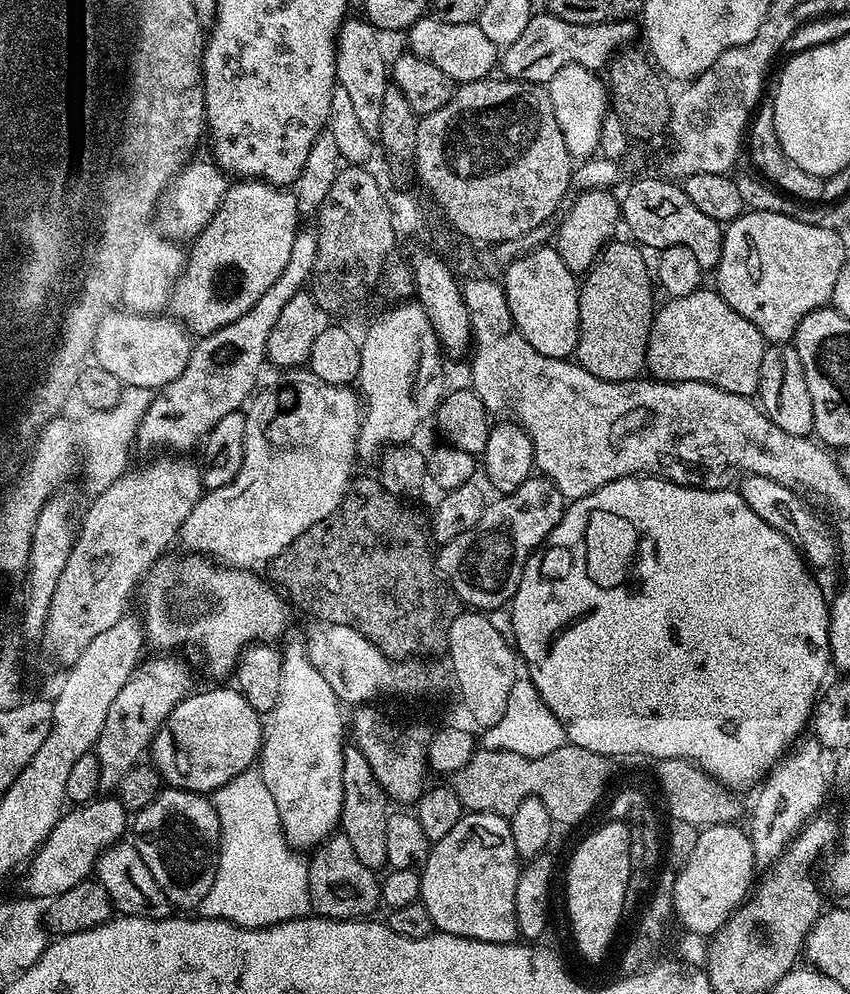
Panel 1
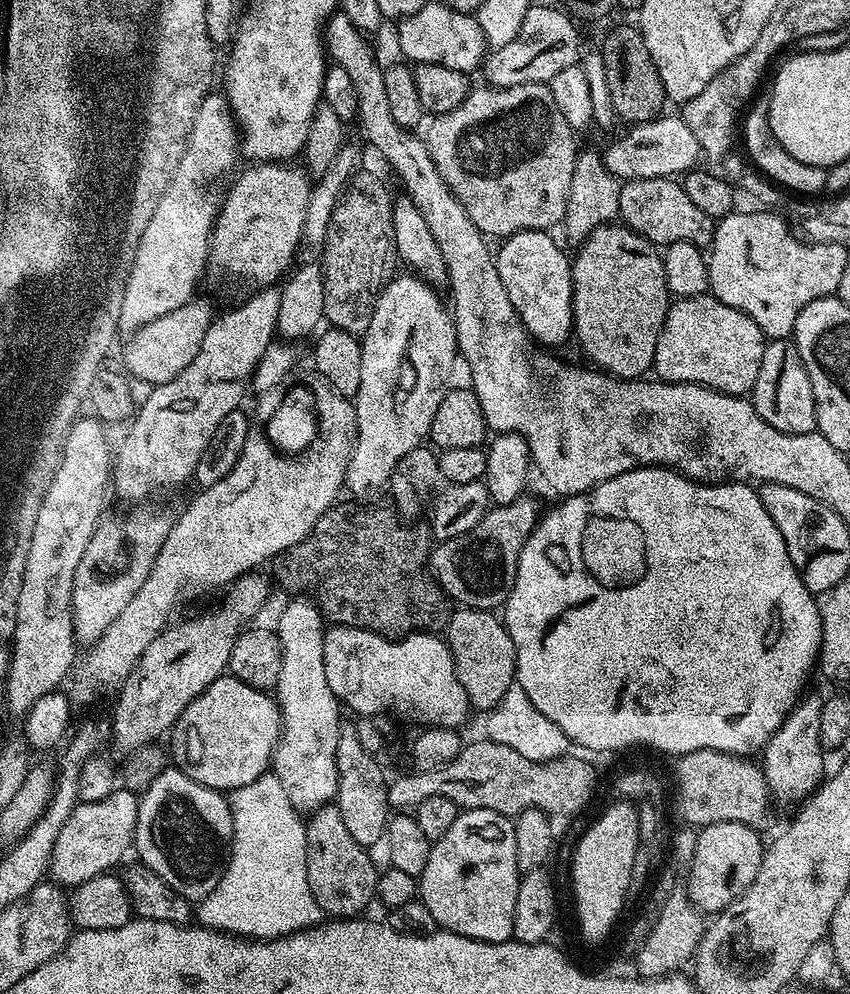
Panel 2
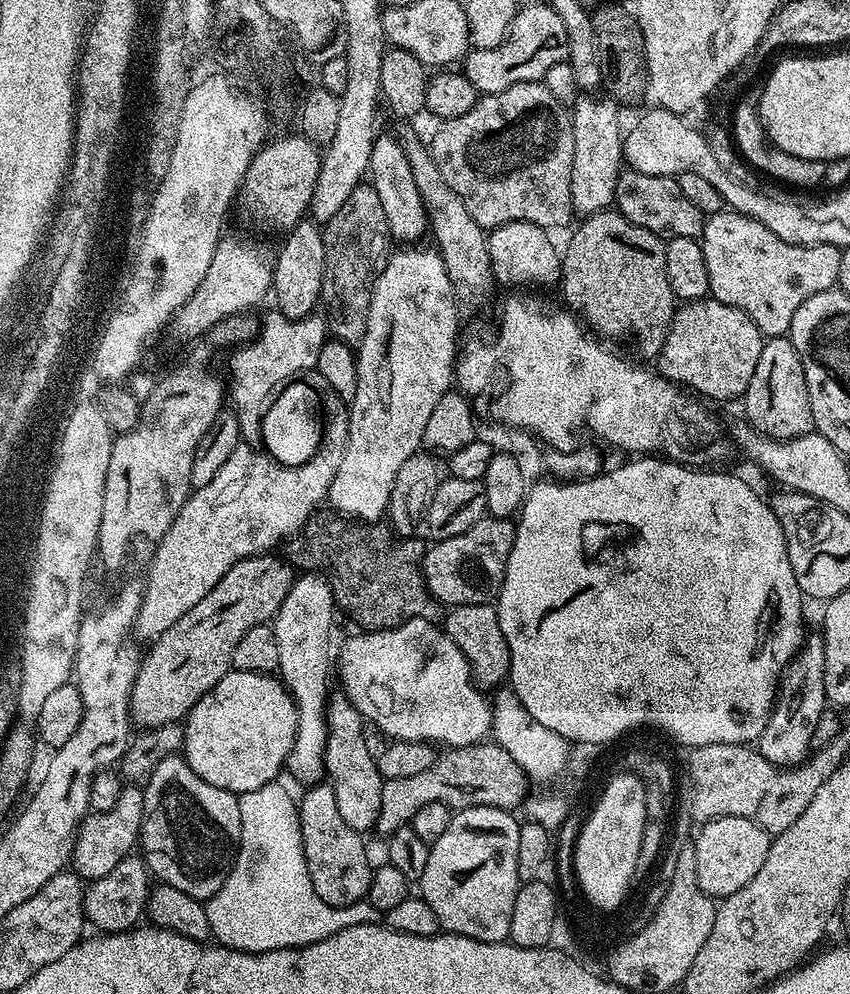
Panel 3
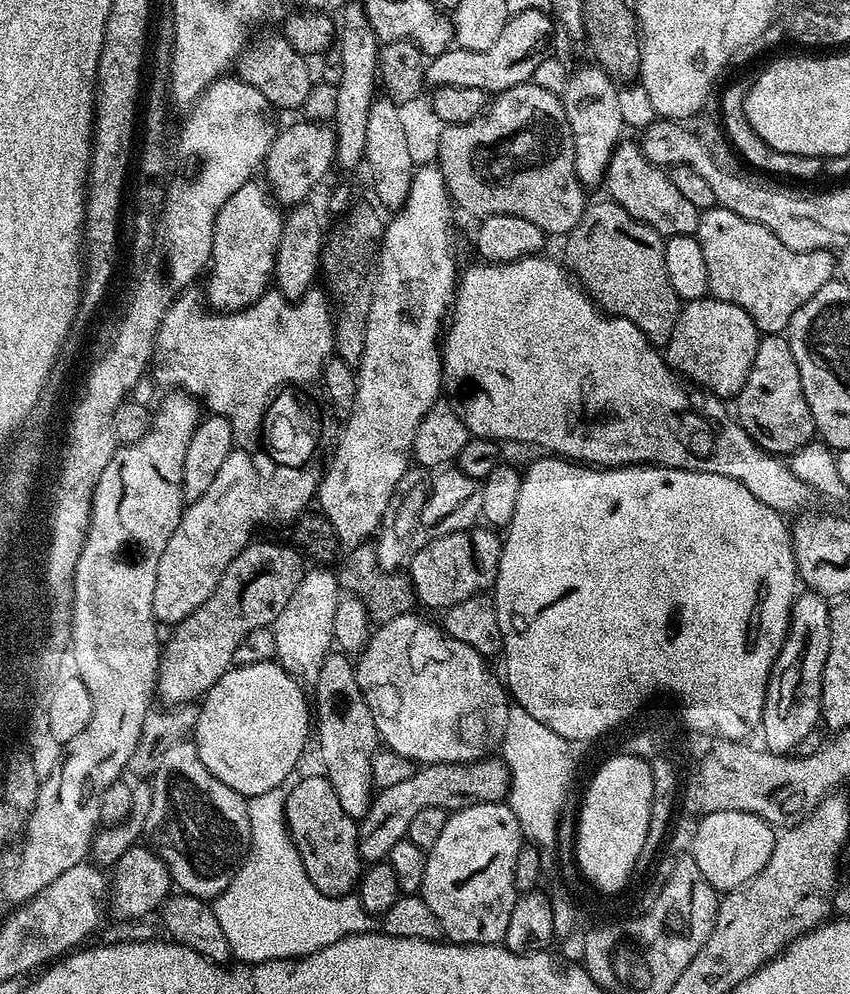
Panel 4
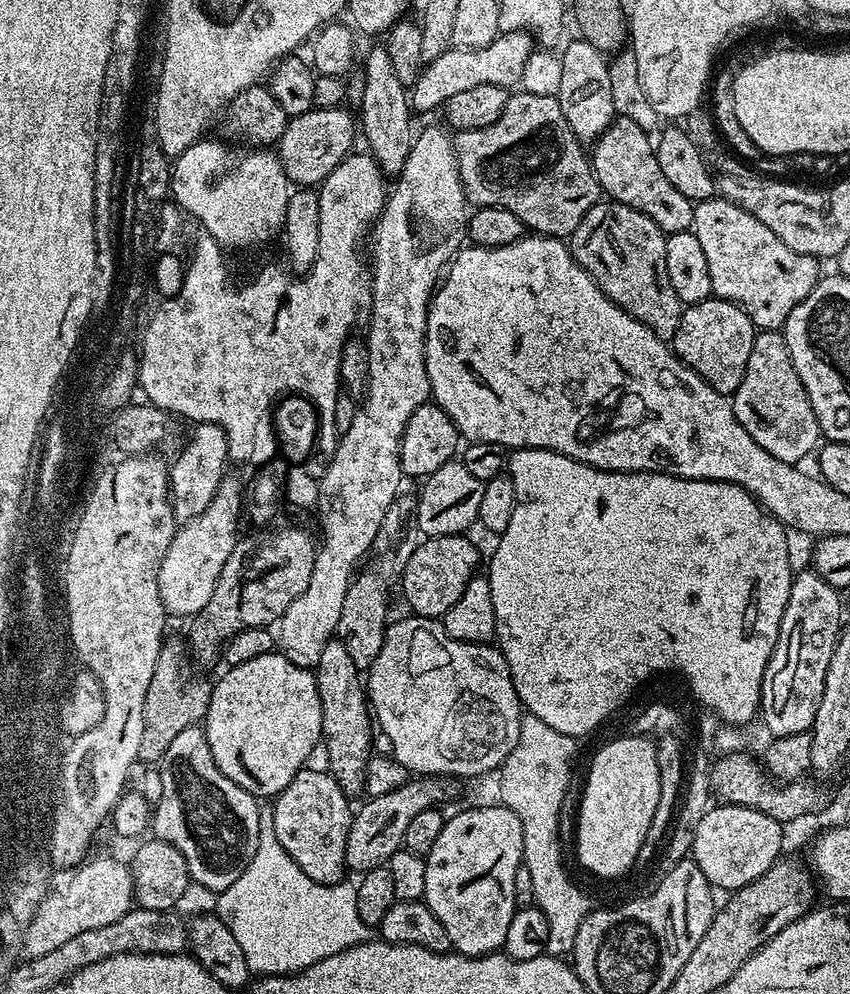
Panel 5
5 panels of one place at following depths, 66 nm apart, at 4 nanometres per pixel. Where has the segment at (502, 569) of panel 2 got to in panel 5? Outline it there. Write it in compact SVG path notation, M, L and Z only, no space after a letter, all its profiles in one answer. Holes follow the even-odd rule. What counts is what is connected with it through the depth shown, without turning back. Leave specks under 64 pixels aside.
M467 535L429 536L421 539L420 544L410 554L410 562L406 562L406 570L402 574L398 588L404 591L408 604L417 616L442 618L454 602L462 596L462 590L477 575L480 564L480 552L468 541Z

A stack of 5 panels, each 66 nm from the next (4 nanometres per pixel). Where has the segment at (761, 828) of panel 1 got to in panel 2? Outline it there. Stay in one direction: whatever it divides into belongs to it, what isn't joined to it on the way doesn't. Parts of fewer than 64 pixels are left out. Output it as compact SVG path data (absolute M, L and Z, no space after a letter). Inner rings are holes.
M807 696L797 700L788 717L782 722L782 726L768 739L762 749L764 777L775 799L777 796L780 800L803 801L820 787L822 777L825 775L825 753L820 747L818 734L822 700L821 697Z

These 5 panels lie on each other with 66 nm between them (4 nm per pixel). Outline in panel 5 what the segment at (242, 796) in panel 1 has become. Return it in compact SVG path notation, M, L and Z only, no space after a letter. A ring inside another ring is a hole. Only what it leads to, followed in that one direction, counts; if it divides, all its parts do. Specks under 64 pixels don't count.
M271 811L260 813L260 837L258 850L254 850L254 858L250 858L250 866L242 870L242 874L225 892L215 897L215 915L228 927L230 934L242 946L242 954L246 954L246 966L249 973L266 976L290 976L293 972L301 972L324 958L330 958L347 948L365 944L373 939L374 932L369 925L362 922L358 914L358 894L356 884L345 878L338 884L319 884L306 874L286 854L282 842L278 842L278 834L274 832Z

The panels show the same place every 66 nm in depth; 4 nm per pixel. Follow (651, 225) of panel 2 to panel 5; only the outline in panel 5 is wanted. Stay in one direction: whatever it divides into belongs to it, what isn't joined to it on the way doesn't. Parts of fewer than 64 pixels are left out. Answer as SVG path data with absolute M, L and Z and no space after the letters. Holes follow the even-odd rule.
M617 115L610 127L605 132L601 132L591 145L590 163L592 172L600 183L600 191L607 199L617 200L619 204L625 204L642 214L646 214L646 218L653 220L666 234L687 232L691 229L693 201L687 200L668 181L666 174L662 174L662 166L658 166L653 137L646 130L642 130L642 127L638 126L637 123Z

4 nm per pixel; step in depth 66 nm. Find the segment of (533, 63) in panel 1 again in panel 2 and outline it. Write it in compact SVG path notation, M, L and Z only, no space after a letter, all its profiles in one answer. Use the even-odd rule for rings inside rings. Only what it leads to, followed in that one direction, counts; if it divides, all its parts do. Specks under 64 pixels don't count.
M533 3L526 10L526 18L522 18L522 28L514 39L506 42L506 46L492 48L484 57L482 73L489 85L494 88L509 88L523 84L548 84L558 74L558 70L566 70L579 65L582 60L580 52L580 32L577 21L567 11L559 12L556 8L547 8L544 4Z

